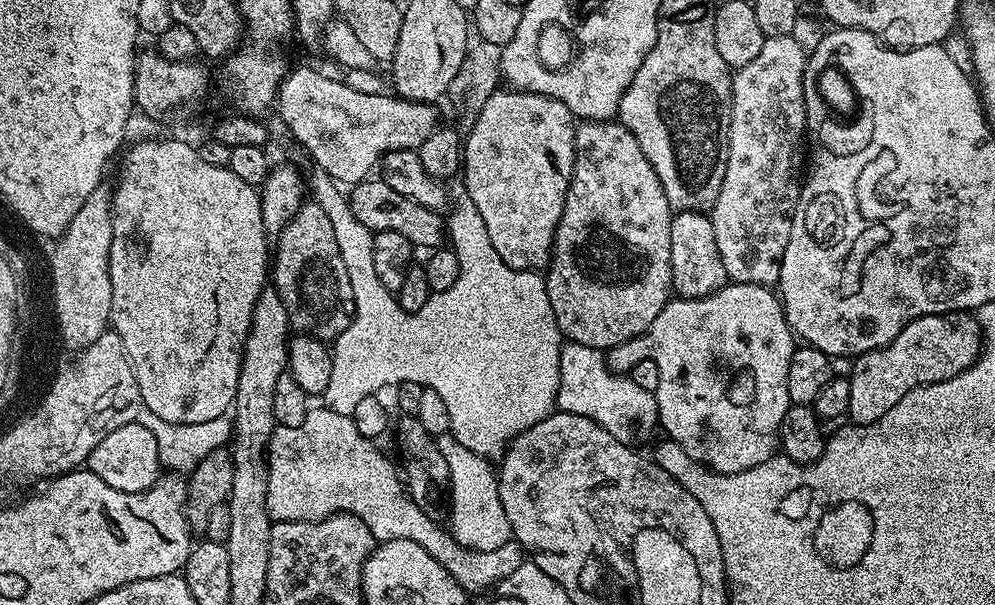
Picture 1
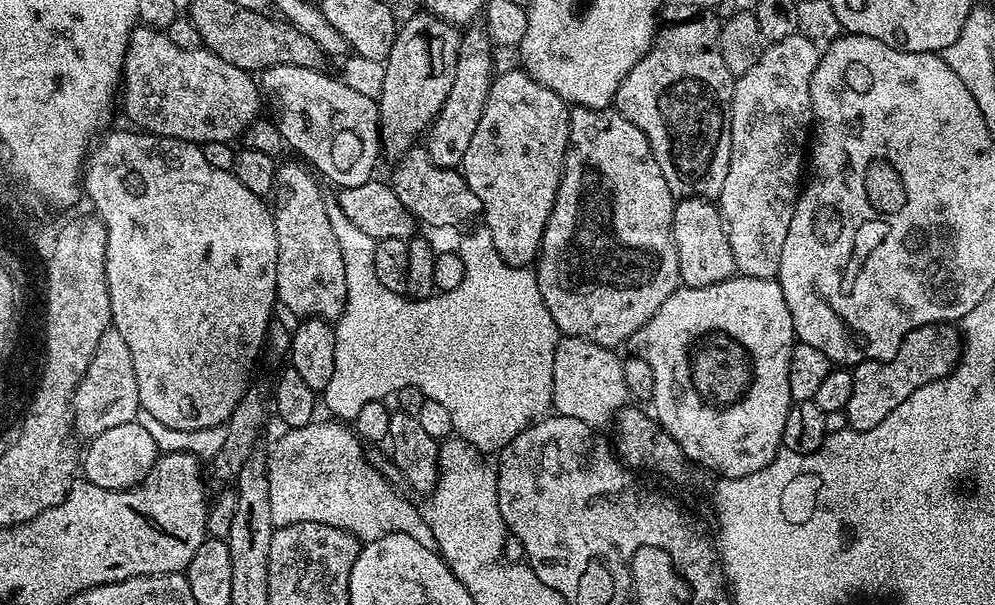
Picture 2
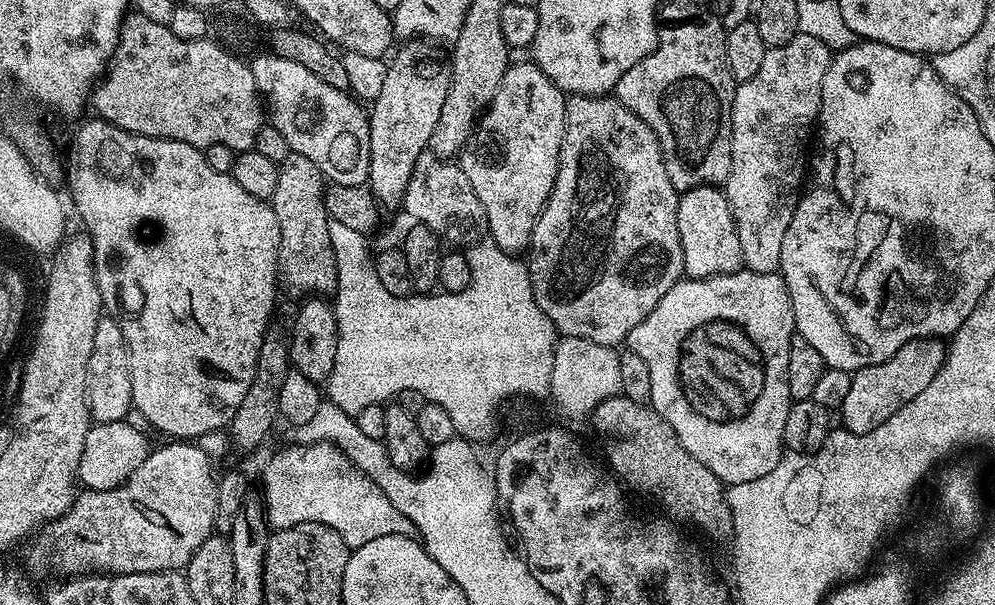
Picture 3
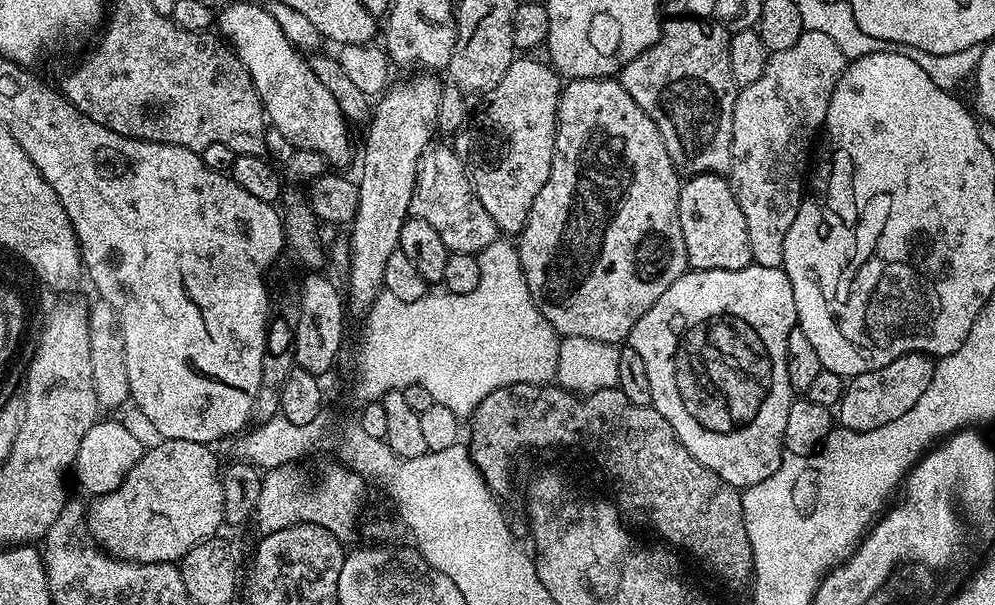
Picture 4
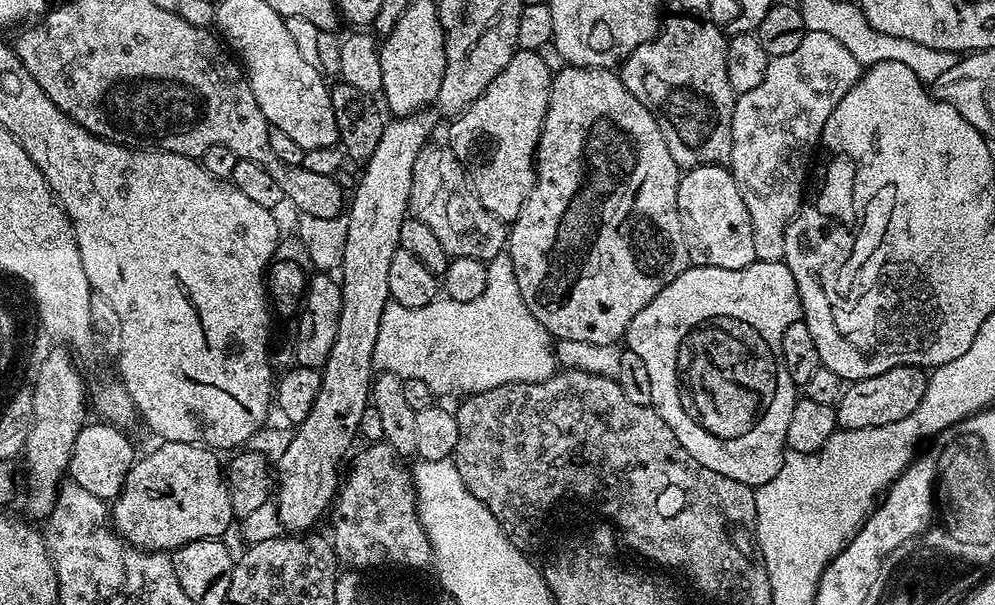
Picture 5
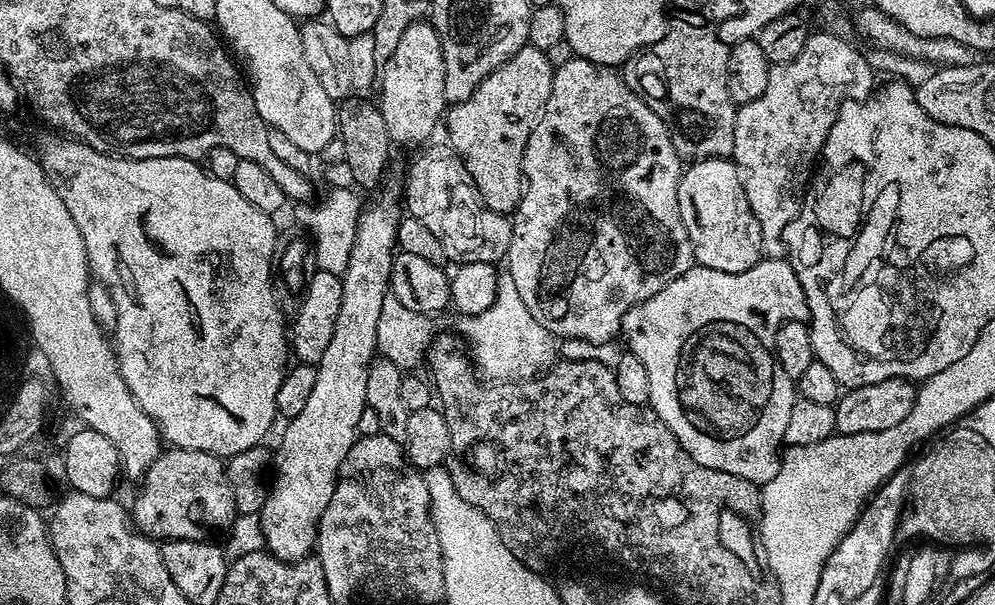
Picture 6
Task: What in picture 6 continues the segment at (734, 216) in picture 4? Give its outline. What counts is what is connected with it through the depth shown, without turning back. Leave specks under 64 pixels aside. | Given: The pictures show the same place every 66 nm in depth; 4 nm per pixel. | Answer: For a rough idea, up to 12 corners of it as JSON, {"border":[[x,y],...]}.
{"border":[[731,159],[689,163],[678,210],[699,267],[742,274],[762,226]]}

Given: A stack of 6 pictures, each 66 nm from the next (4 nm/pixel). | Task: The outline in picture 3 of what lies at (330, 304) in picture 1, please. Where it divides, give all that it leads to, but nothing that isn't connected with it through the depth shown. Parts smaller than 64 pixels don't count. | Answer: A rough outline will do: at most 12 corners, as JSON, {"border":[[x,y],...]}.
{"border":[[289,151],[270,201],[278,276],[328,298],[338,270],[324,176]]}

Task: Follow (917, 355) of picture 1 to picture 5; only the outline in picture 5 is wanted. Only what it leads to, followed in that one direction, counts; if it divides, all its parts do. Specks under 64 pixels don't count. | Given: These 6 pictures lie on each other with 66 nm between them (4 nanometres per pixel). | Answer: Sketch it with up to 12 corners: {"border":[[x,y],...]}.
{"border":[[914,364],[853,380],[835,405],[841,429],[886,426],[922,402]]}

